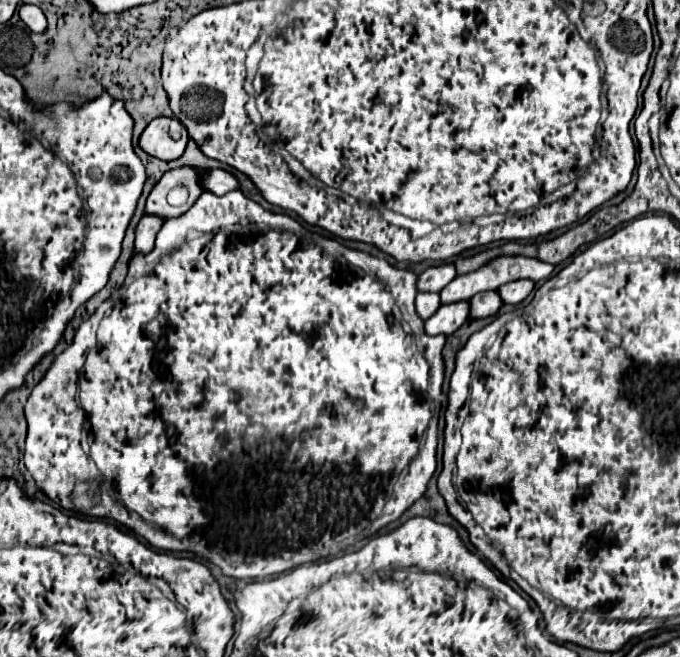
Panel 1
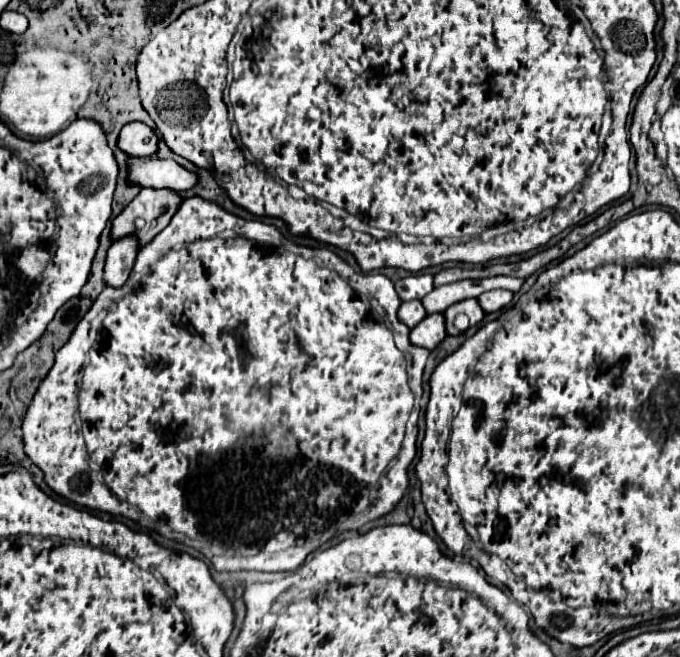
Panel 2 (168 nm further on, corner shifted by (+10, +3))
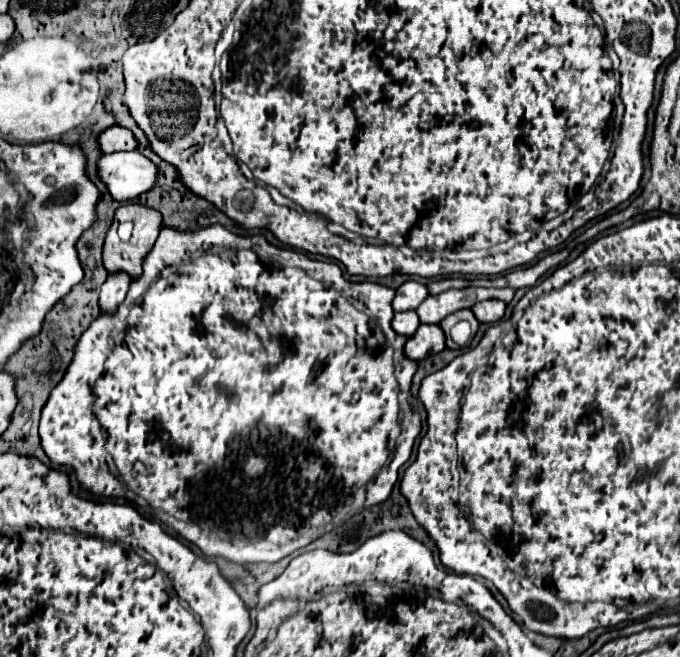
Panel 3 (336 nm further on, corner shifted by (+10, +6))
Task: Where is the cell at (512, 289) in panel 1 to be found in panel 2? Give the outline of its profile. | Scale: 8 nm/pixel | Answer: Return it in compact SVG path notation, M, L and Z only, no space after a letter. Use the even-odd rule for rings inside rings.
M490 291L490 293L480 295L480 299L478 299L478 303L480 303L480 307L482 307L484 313L500 311L510 301L512 301L512 293L510 291Z

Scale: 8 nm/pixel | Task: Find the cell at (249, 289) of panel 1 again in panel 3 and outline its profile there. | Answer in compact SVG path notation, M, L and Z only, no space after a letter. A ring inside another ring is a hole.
M212 224L206 228L198 228L198 230L176 230L176 228L164 226L160 234L162 236L158 238L156 246L144 258L142 276L132 280L124 304L120 304L120 308L112 316L108 316L108 312L102 314L88 326L86 332L82 332L74 348L72 362L68 364L60 384L56 384L56 388L50 392L48 404L44 404L42 408L38 434L40 434L42 450L46 452L50 462L72 468L80 488L88 490L94 496L106 496L106 498L120 496L120 482L122 482L130 492L134 492L136 496L142 496L154 510L162 510L164 514L160 516L160 520L168 528L176 530L180 536L196 544L204 556L210 556L210 558L222 556L236 564L278 562L290 556L294 550L308 546L322 534L332 532L332 528L338 528L340 524L344 524L344 520L360 512L354 500L356 494L364 490L364 486L386 464L392 452L392 460L388 462L388 468L382 468L380 476L376 476L376 480L368 484L368 496L364 504L374 506L374 504L388 500L398 480L398 468L408 462L414 440L422 430L420 416L408 400L412 378L417 370L417 362L403 358L398 361L394 372L394 358L392 358L394 350L404 352L404 344L406 344L406 338L396 334L390 324L394 290L380 286L380 284L362 284L362 292L366 286L366 294L368 294L368 300L364 304L358 298L360 288L354 288L352 292L348 292L348 286L342 284L342 292L340 292L332 284L328 284L328 282L340 284L340 276L342 276L340 268L332 268L320 260L306 258L304 262L306 270L316 278L322 276L320 280L316 280L298 266L276 262L276 246L268 246L262 234L240 236L240 234L230 232L222 224ZM256 244L260 246L260 250L254 250ZM322 280L328 280L328 282L322 282ZM370 290L374 290L372 300L370 300ZM370 316L376 316L378 322L372 320ZM398 394L400 404L398 404ZM324 420L330 420L330 424L324 424ZM96 422L100 424L100 448L98 448L98 424ZM110 458L112 458L112 464L110 464Z

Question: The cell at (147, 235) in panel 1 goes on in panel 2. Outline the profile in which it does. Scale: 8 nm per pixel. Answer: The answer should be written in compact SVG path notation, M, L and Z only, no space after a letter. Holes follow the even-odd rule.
M120 239L120 243L112 243L108 249L106 265L104 265L104 283L108 287L122 287L132 271L136 261L136 247L132 247L132 239Z

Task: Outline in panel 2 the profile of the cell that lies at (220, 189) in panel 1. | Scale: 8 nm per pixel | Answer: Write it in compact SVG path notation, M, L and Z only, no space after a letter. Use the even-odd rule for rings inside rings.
M128 159L128 183L142 189L186 191L196 185L196 175L180 167L174 159Z

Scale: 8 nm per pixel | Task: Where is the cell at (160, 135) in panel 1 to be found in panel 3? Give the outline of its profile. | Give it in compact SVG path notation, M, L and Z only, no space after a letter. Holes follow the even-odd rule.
M110 126L108 130L104 130L100 134L98 142L100 142L100 148L102 148L104 154L120 152L120 150L136 150L138 148L136 136L124 126Z

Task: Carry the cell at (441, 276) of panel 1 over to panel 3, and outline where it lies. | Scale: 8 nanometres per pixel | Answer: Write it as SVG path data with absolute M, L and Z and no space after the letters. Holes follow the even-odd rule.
M408 280L404 282L398 290L396 290L396 296L394 296L394 310L396 312L402 312L402 310L416 310L418 304L428 296L428 288L420 282L414 282L414 280Z

